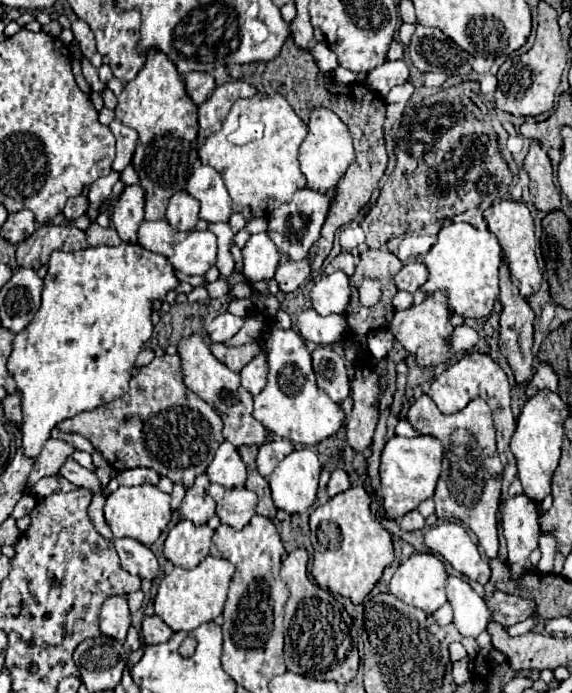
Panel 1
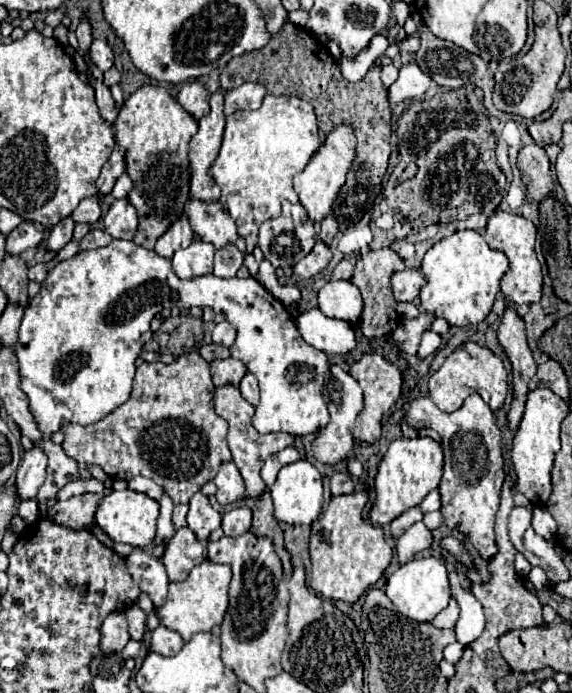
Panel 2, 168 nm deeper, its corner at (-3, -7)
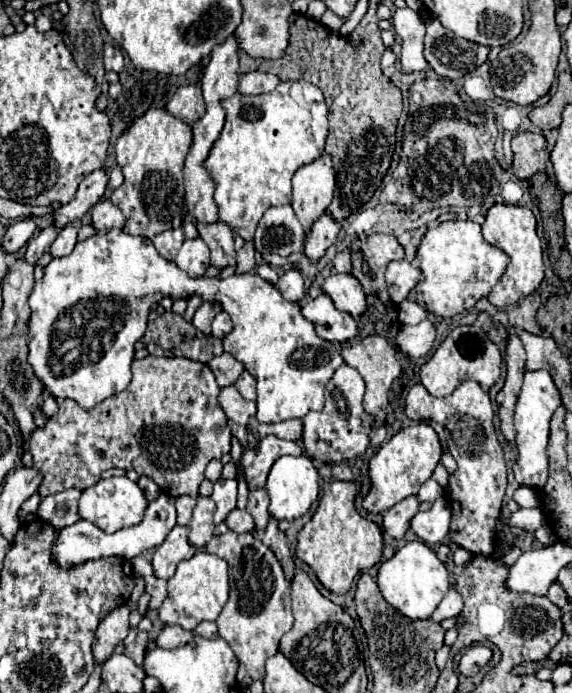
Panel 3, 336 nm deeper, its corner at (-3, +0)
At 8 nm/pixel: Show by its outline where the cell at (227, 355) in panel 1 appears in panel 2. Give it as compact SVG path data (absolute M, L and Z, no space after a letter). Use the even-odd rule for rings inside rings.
M217 359L209 363L211 367L211 375L213 375L213 383L215 387L223 387L223 385L239 385L239 381L245 377L247 369L239 359Z

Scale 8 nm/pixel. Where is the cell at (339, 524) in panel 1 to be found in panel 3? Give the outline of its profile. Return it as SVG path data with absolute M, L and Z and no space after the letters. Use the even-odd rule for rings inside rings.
M329 482L311 522L299 532L299 544L295 550L297 558L301 558L315 572L319 582L335 594L349 592L355 578L373 568L383 552L381 528L355 510L357 492L359 486L355 482Z

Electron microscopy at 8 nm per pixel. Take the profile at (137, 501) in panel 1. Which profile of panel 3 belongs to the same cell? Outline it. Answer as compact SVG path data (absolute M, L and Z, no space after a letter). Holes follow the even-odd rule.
M113 476L113 478L107 478L107 480L99 480L97 484L83 490L81 500L79 500L79 514L81 514L83 520L97 524L103 532L113 534L117 530L131 528L131 526L139 524L145 516L147 504L149 502L145 498L145 492L135 482L131 482L125 476L119 476L119 478Z

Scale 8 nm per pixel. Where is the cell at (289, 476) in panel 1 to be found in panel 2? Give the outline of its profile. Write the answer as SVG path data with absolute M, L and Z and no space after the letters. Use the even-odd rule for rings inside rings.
M299 459L295 463L285 465L273 487L269 489L275 505L275 519L289 523L289 525L311 525L323 507L323 483L321 483L321 473L311 465L307 459Z

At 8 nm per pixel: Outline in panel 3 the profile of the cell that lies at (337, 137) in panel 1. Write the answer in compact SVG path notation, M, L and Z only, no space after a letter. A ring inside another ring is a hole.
M325 152L311 164L301 166L293 174L293 210L305 230L327 210L333 200L335 170L333 158Z

